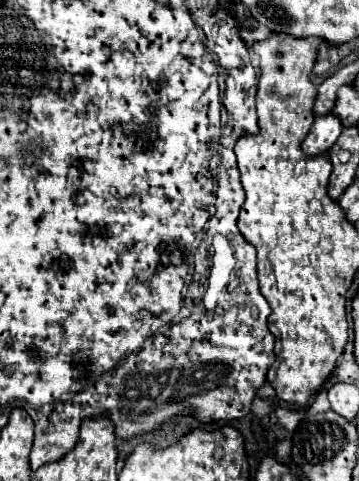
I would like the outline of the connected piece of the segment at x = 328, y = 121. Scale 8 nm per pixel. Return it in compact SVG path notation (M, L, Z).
M333 113L315 117L315 123L313 123L311 131L305 137L303 153L307 157L317 157L317 155L327 153L327 149L337 141L341 131L343 131L341 121Z

